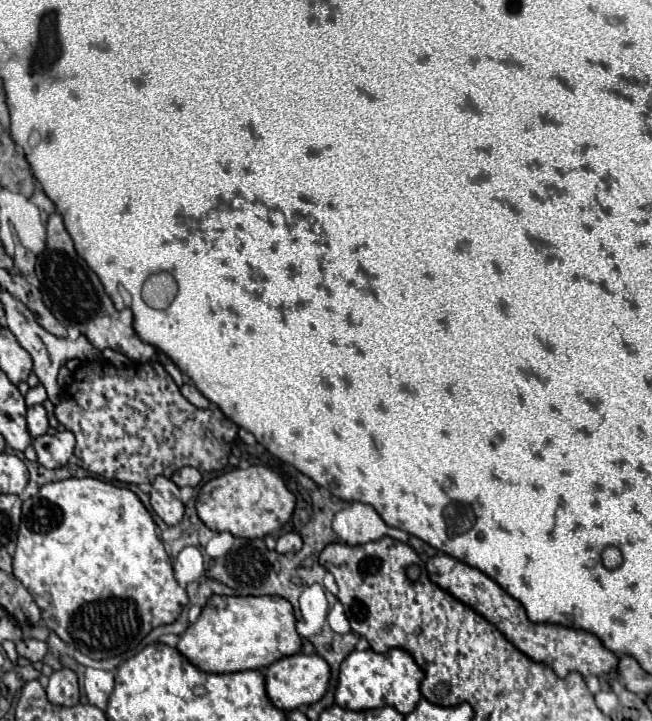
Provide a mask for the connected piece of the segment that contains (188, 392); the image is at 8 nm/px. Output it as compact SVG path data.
M183 385L183 387L181 387L181 393L183 393L193 405L197 405L197 407L201 407L201 409L211 407L211 403L209 403L197 389L193 389L193 387L189 387L189 385Z

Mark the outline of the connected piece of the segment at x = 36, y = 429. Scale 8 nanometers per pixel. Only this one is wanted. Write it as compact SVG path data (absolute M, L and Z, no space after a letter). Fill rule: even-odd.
M43 405L29 407L29 411L27 411L27 427L29 427L31 437L39 437L39 435L47 433L49 421L47 421L47 411L45 411Z

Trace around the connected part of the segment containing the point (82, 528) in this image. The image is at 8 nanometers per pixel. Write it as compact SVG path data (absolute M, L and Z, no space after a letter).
M71 477L65 481L47 483L39 489L39 493L35 497L31 497L29 501L23 503L23 519L21 519L21 529L19 529L19 537L17 537L17 551L13 557L13 573L29 589L35 603L41 607L41 617L43 617L43 623L47 625L47 629L55 631L65 643L77 647L83 655L87 655L91 659L109 659L109 657L117 657L117 655L123 655L123 653L135 649L147 637L147 633L151 629L165 625L165 623L173 623L181 615L183 607L189 603L185 589L179 587L179 583L173 577L171 559L165 553L165 547L155 531L155 521L153 521L151 513L145 509L145 505L141 503L141 499L127 487L115 487L115 485L95 479L95 477L83 477L83 479Z

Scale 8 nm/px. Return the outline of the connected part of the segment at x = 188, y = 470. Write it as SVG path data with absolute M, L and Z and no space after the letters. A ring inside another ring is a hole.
M183 467L181 471L177 471L171 481L177 485L177 487L185 487L185 485L191 485L191 487L197 487L199 481L201 481L201 473L195 469L195 467Z

